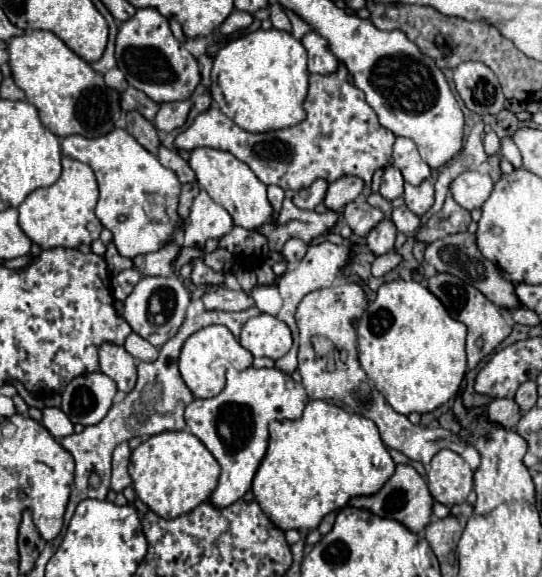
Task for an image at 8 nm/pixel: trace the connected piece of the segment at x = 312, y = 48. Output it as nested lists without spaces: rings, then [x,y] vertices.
[[[309,31],[301,39],[303,47],[309,53],[309,73],[319,73],[319,75],[331,75],[337,71],[339,61],[337,57],[329,51],[329,43],[315,31]]]

